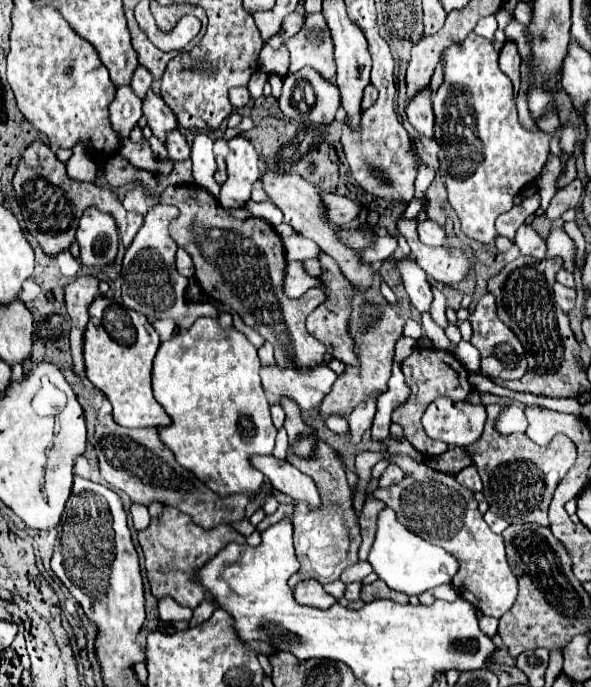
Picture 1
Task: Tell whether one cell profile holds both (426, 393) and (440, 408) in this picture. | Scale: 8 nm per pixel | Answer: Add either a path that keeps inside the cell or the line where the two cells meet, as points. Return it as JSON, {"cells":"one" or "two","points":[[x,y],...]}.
{"cells":"two","points":[[450,446],[444,441],[431,439],[423,428],[421,418],[427,407],[439,397],[449,396],[453,401],[458,402],[465,400]]}

